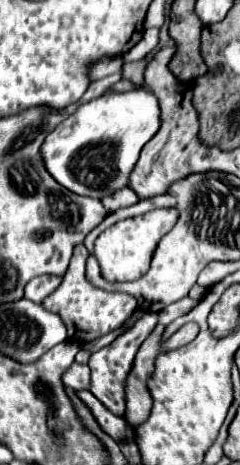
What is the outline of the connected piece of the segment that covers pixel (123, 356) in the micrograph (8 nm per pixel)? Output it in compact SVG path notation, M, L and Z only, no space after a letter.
M144 314L126 334L122 334L120 338L116 338L110 346L94 352L90 356L90 370L92 370L92 388L90 392L108 408L112 410L114 414L118 416L124 416L124 382L126 382L126 376L132 368L132 360L140 348L140 344L146 340L146 336L152 332L152 328L156 326L158 322L158 316L156 314Z

